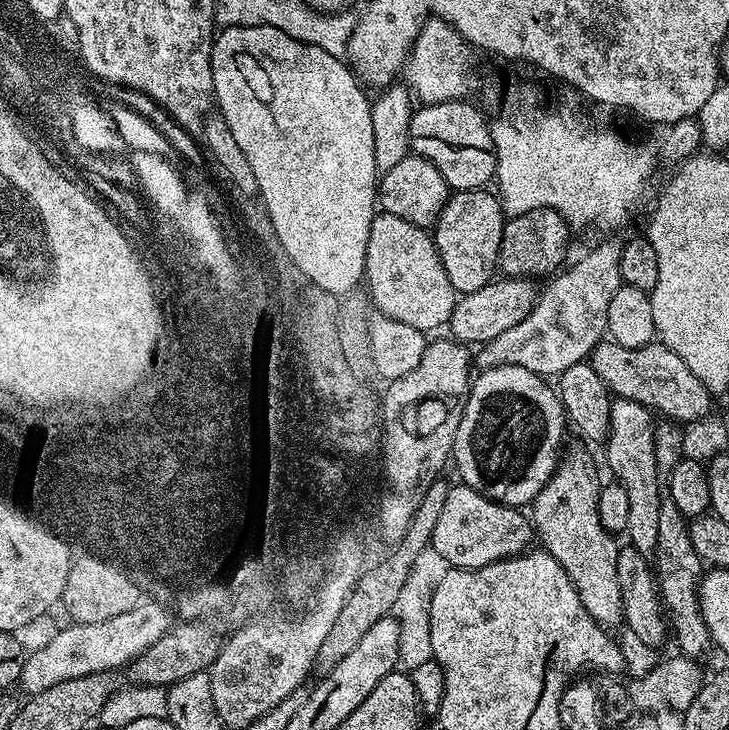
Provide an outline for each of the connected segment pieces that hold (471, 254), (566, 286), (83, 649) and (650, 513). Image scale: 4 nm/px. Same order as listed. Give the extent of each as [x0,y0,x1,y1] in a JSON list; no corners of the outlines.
[[434,191,505,293],[474,240,624,378],[20,602,170,695],[603,399,662,554]]

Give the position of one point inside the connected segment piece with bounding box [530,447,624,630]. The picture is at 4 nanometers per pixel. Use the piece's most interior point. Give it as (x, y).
(565, 513)

